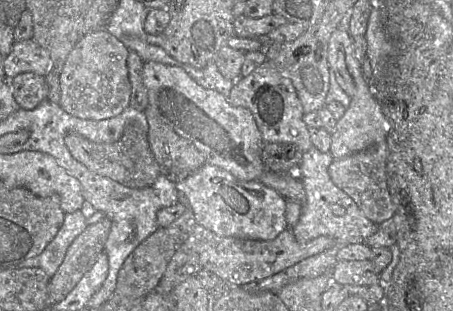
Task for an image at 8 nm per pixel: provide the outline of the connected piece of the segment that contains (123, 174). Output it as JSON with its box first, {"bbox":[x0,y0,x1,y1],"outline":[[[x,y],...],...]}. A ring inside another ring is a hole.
{"bbox":[64,124,160,189],"outline":[[[137,124],[126,125],[121,138],[113,143],[94,142],[78,133],[68,133],[64,140],[72,156],[87,169],[126,187],[135,189],[148,187],[160,173],[148,143],[147,132]]]}

